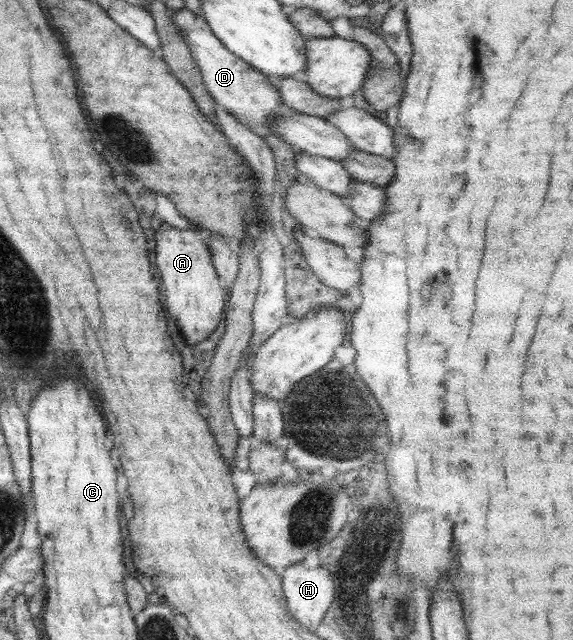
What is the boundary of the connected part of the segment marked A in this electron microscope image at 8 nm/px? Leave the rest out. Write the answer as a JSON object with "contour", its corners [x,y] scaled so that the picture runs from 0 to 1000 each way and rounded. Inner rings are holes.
{"contour":[[[281,347],[269,366],[269,413],[281,434],[277,450],[288,459],[284,483],[304,500],[321,534],[339,544],[347,534],[360,533],[387,497],[396,452],[412,431],[417,402],[380,366],[366,364],[363,384],[353,380],[344,358],[335,355],[311,359]]]}

